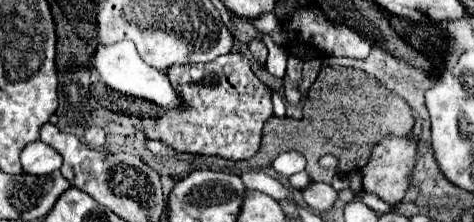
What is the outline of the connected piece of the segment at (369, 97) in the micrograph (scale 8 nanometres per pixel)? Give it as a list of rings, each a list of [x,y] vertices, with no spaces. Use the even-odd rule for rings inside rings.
[[[326,66],[320,70],[316,82],[310,86],[308,100],[304,106],[304,118],[294,120],[294,118],[274,118],[270,116],[264,124],[264,134],[262,134],[262,148],[258,154],[254,154],[250,160],[242,162],[230,162],[220,156],[194,156],[190,162],[192,170],[196,168],[210,168],[216,166],[220,170],[246,170],[246,168],[266,168],[270,166],[278,154],[296,150],[300,152],[308,166],[306,170],[310,172],[310,178],[314,182],[332,182],[334,172],[332,170],[322,170],[318,166],[318,158],[324,154],[332,154],[340,160],[340,170],[342,172],[354,172],[360,170],[368,158],[376,142],[386,136],[404,136],[412,130],[414,126],[414,116],[412,108],[408,102],[382,86],[374,76],[356,70],[356,68],[346,68],[346,66]]]

